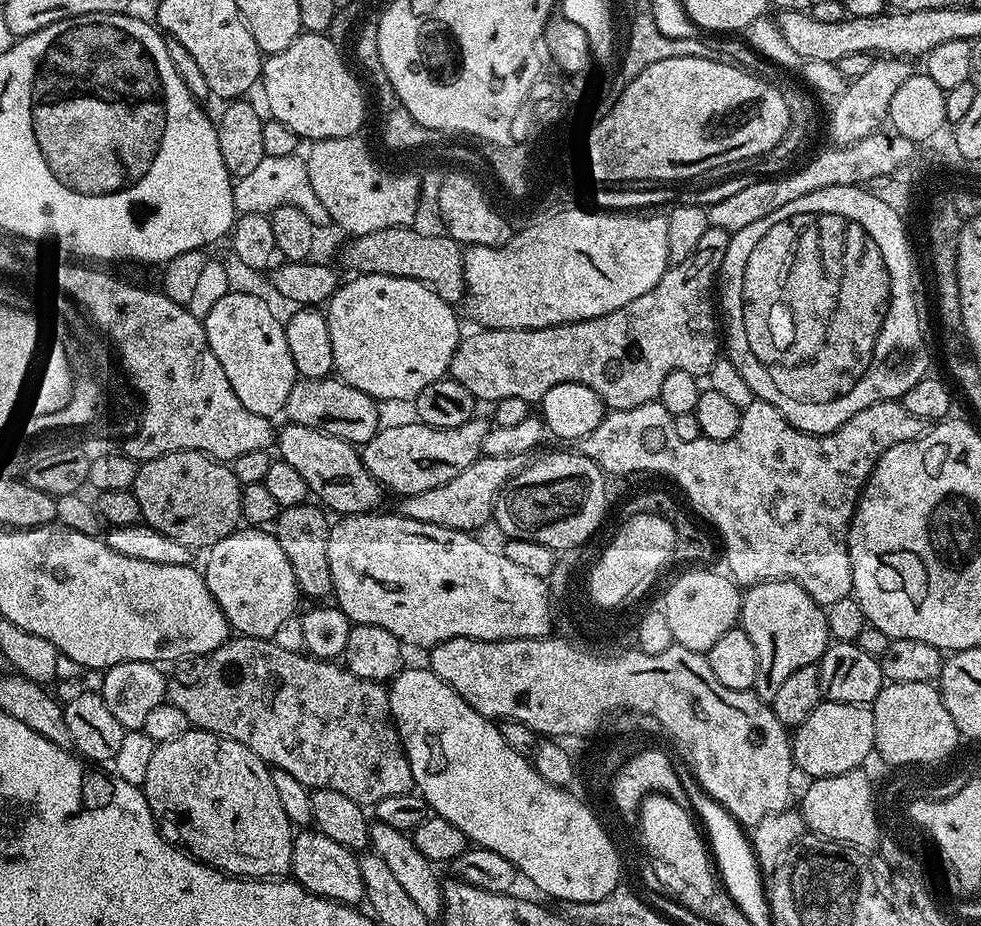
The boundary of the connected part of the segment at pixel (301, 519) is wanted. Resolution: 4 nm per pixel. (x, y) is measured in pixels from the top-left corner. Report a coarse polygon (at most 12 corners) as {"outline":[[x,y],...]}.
{"outline":[[315,503],[274,525],[301,597],[332,596],[330,520]]}

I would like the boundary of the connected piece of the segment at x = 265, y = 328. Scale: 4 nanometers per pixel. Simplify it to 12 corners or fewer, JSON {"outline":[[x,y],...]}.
{"outline":[[229,290],[202,323],[238,402],[279,417],[298,373],[284,324]]}

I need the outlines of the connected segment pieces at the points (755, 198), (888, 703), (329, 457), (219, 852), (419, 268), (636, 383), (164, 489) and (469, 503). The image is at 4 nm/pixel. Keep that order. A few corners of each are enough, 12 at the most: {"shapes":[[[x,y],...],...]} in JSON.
{"shapes":[[[877,130],[830,146],[797,172],[756,178],[707,205],[729,234],[814,190],[868,186],[914,144]],[[932,682],[885,683],[875,755],[947,761],[962,740]],[[285,423],[279,459],[340,516],[375,513],[385,489],[353,445]],[[192,728],[142,791],[165,840],[246,880],[291,873],[269,765]],[[419,227],[351,237],[344,264],[465,299],[464,248]],[[668,292],[553,328],[485,328],[448,367],[477,401],[590,386],[612,410],[707,373],[714,304]],[[205,452],[143,461],[143,523],[193,550],[237,531],[241,487]],[[481,455],[468,476],[405,497],[412,520],[476,532],[519,469]]]}

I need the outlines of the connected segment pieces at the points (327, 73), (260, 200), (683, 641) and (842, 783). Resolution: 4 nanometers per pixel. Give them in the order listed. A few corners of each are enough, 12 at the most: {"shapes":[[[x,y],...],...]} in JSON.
{"shapes":[[[330,37],[262,64],[271,119],[301,141],[354,136],[364,92]],[[303,155],[270,158],[233,183],[237,213],[296,206],[329,223]],[[708,566],[664,592],[673,641],[705,654],[740,619],[741,589]],[[864,770],[817,776],[809,833],[861,850],[882,830]]]}

